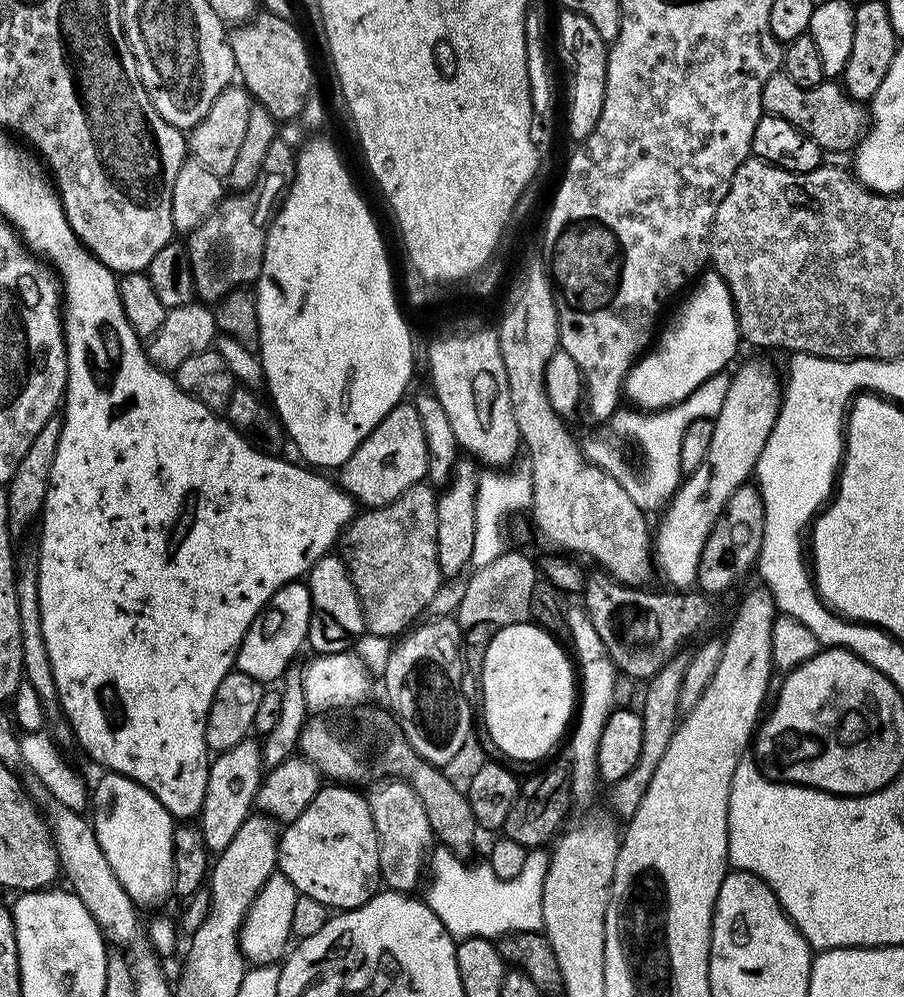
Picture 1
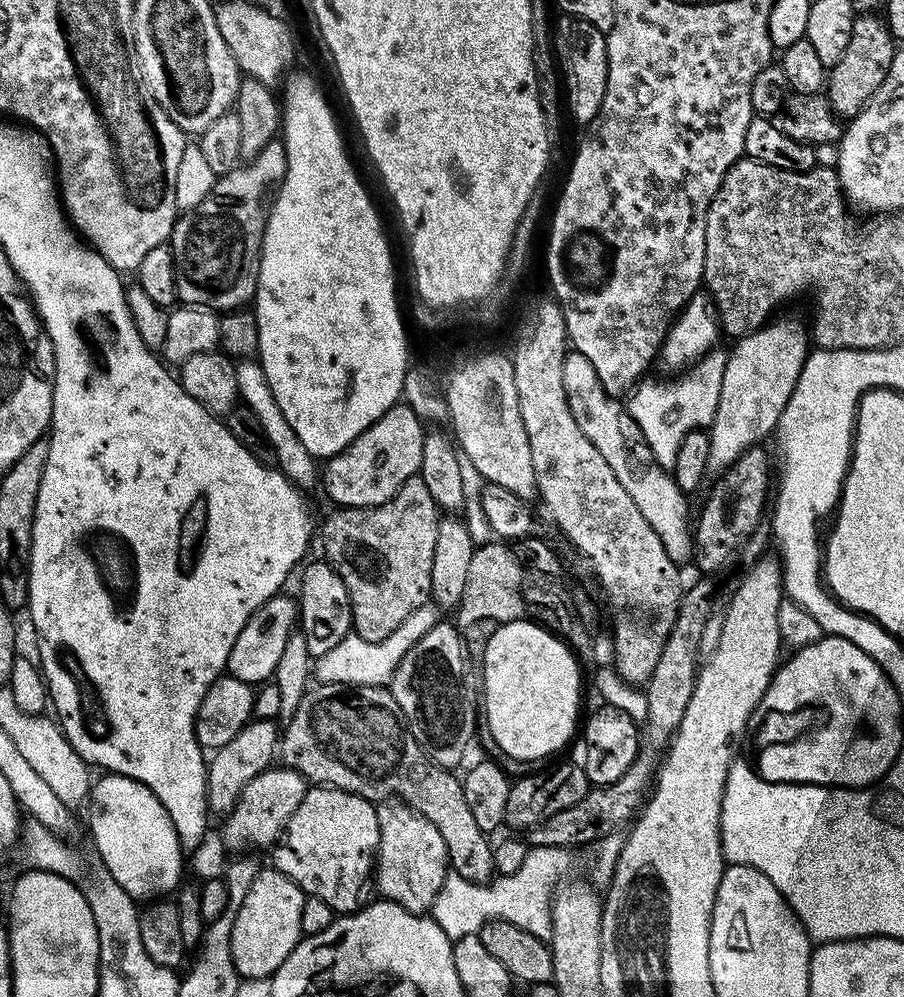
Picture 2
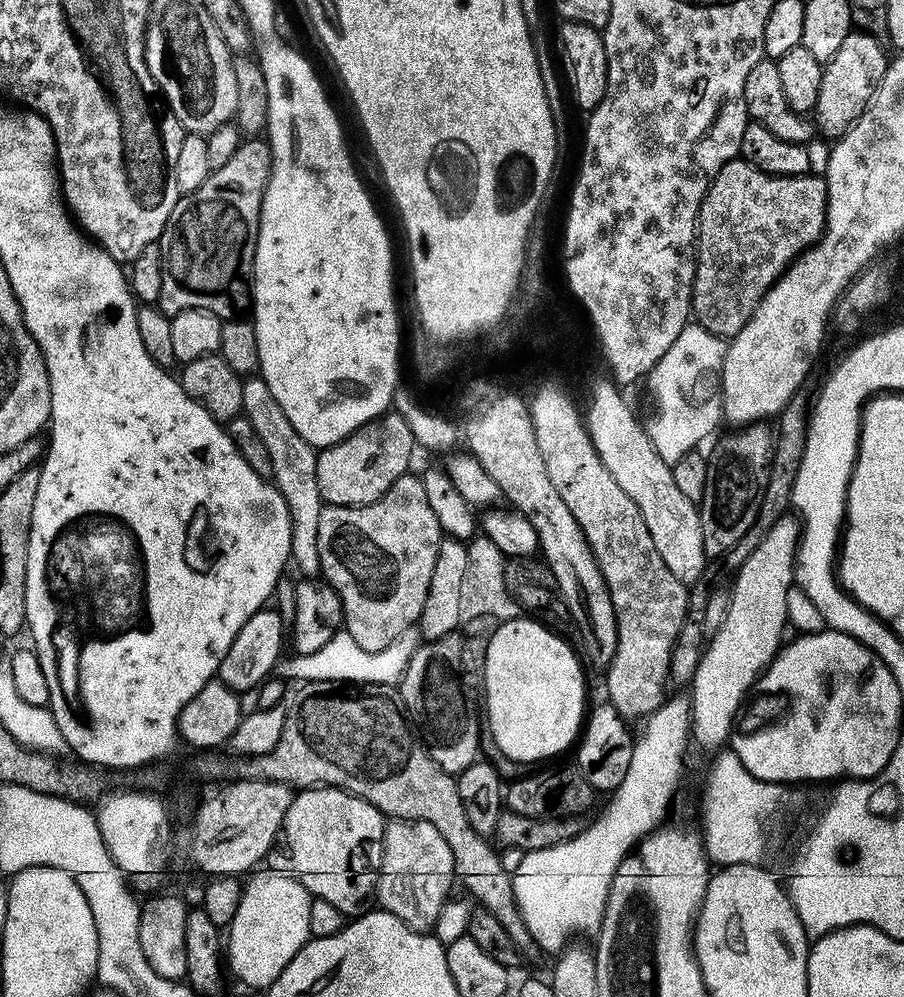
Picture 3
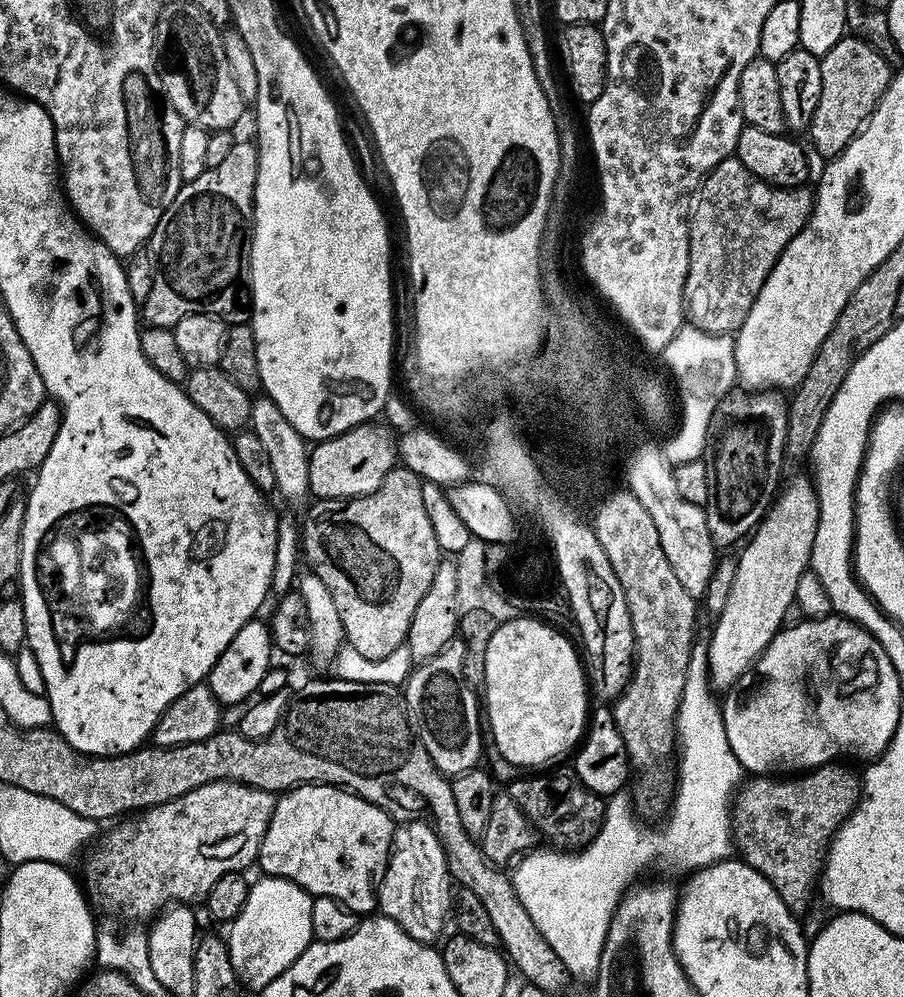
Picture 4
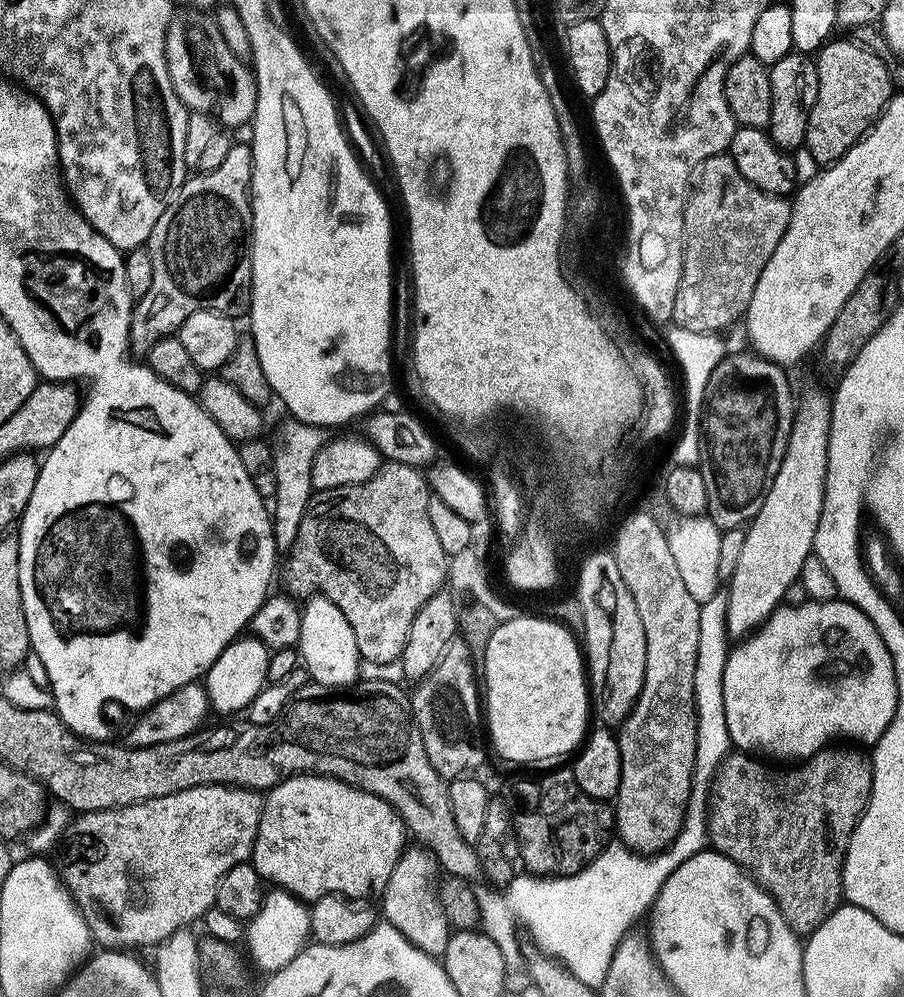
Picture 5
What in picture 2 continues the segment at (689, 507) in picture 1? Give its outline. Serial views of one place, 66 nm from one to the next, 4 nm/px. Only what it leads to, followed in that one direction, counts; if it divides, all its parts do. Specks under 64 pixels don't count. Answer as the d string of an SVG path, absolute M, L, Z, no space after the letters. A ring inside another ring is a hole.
M776 318L757 332L739 337L735 344L736 349L727 353L722 394L718 394L718 410L710 425L708 466L712 470L731 468L743 452L777 431L782 410L786 410L808 360L810 332L796 320Z

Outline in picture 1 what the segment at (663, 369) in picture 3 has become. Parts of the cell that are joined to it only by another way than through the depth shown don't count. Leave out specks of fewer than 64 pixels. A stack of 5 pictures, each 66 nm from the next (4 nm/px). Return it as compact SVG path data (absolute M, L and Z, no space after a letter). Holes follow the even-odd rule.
M722 371L702 382L702 386L698 386L698 390L691 392L681 404L675 404L672 408L661 408L651 414L641 414L632 410L629 416L619 417L621 430L629 432L640 443L644 456L644 474L640 478L630 468L621 450L608 440L590 438L586 442L583 441L581 452L587 461L612 475L641 510L651 512L656 508L661 509L682 482L680 451L682 434L686 434L686 426L699 420L715 421L716 415L726 402L726 393L730 391L731 381L731 375L727 371Z

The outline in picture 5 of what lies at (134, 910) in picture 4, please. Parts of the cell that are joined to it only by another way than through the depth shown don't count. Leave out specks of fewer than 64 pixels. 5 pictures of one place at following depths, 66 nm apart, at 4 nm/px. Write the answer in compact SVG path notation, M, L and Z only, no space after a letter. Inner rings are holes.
M211 784L130 806L77 815L67 829L64 865L59 865L58 872L84 915L93 941L108 950L151 949L175 931L187 929L195 920L197 923L215 907L222 875L251 857L262 808L263 797L255 789Z

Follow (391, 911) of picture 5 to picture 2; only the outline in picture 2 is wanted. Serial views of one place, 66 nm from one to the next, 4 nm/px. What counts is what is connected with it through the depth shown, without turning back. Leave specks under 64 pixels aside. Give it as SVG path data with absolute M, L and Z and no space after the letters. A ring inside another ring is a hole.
M399 798L377 803L376 813L378 814L380 846L376 850L374 884L375 887L380 887L379 895L392 904L402 906L411 912L427 913L438 898L438 890L442 890L442 882L450 874L448 847L442 834L438 834L438 826L434 826L434 822L422 818L420 812L415 812L409 804L403 804Z

